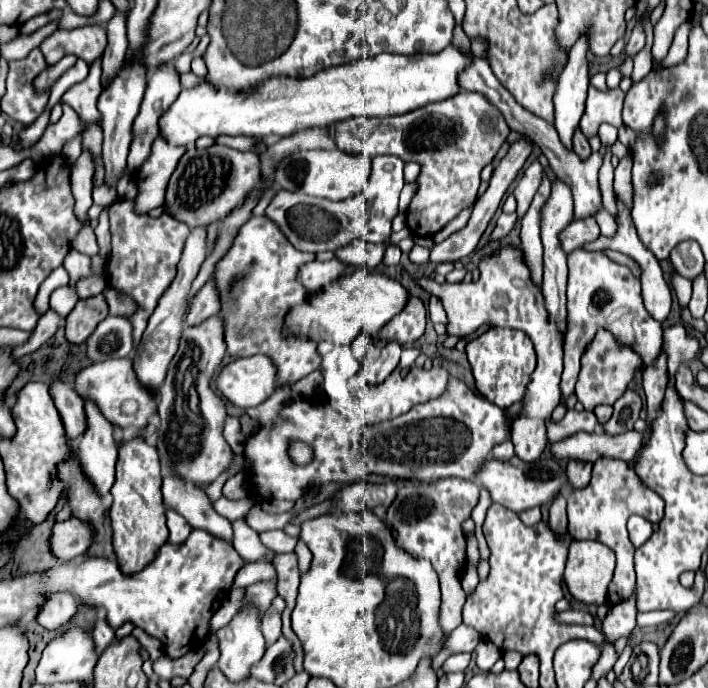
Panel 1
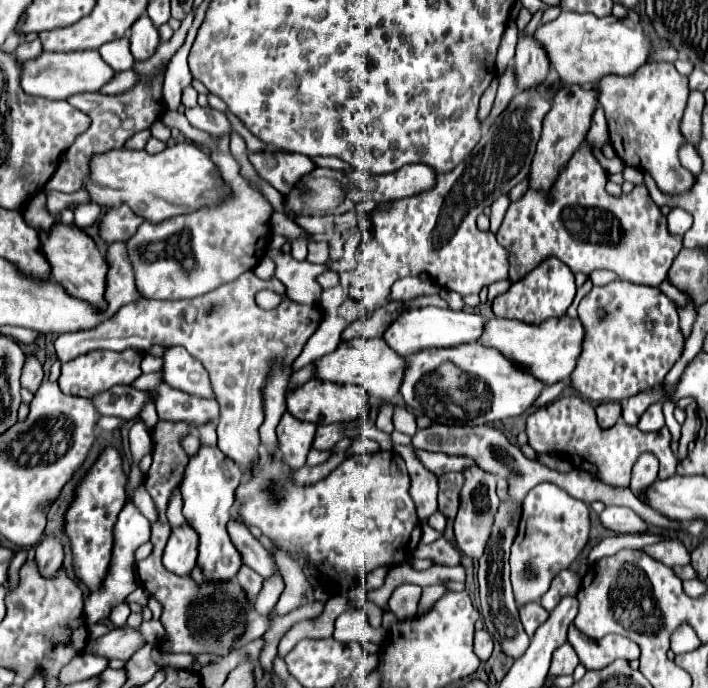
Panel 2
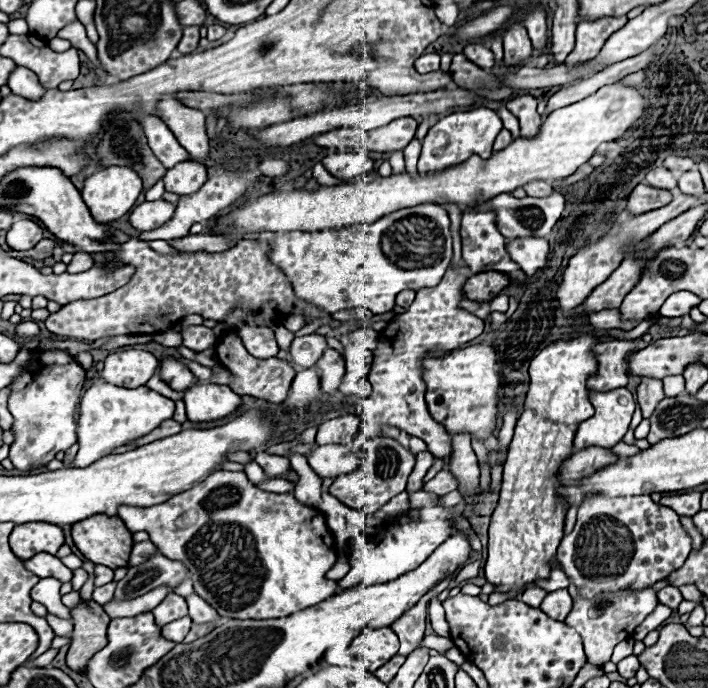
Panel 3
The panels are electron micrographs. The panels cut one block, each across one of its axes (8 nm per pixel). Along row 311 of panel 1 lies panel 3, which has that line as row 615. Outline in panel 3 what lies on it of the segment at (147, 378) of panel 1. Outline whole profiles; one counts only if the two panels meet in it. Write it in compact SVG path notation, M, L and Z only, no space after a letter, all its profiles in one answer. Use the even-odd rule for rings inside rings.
M170 592L170 594L152 610L152 614L154 614L154 618L156 618L156 624L164 626L164 624L168 624L168 622L172 622L172 620L178 620L178 618L182 618L182 616L188 614L188 610L186 610L186 600L184 600L182 596L178 596L178 594Z

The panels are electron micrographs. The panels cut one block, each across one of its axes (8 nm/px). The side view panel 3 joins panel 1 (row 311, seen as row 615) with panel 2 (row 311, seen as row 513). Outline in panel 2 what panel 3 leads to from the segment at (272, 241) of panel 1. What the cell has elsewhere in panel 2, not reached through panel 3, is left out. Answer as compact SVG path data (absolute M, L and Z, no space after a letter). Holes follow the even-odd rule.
M248 270L248 274L242 274L234 282L192 300L144 300L126 304L116 312L116 316L104 320L92 330L60 334L54 342L56 356L62 364L66 364L92 350L122 352L126 348L138 348L150 352L152 346L186 348L204 364L218 396L218 448L240 464L242 470L248 470L258 458L258 428L264 420L262 386L270 372L270 362L280 358L286 364L292 364L322 320L320 306L304 306L292 300L282 300L282 304L274 310L262 310L256 304L254 294L264 288L274 290L276 294L284 294L286 290L278 278L260 280L252 270Z

